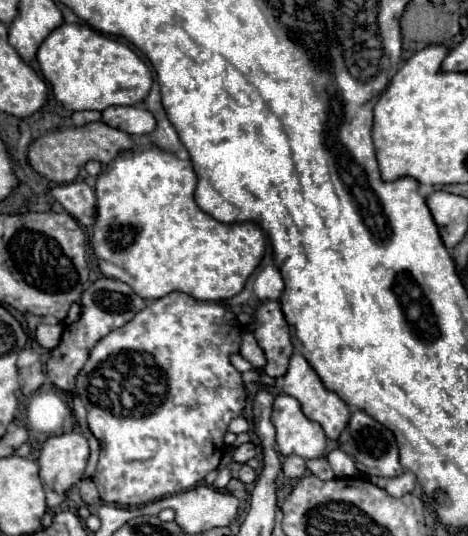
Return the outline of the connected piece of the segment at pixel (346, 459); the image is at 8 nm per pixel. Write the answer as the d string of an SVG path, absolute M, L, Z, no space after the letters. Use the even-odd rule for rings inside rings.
M334 448L332 452L328 452L328 462L338 478L348 478L348 476L354 476L356 472L354 460L350 460L350 456L346 456L340 448Z

